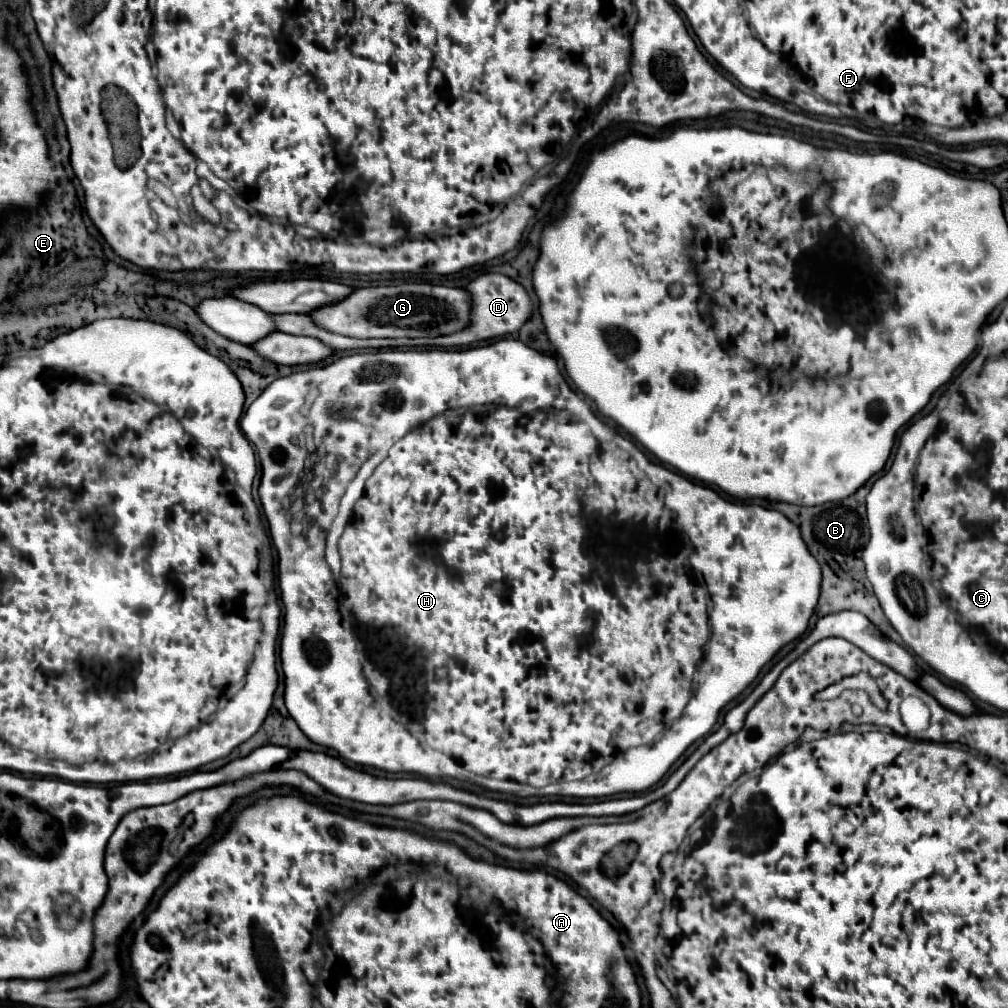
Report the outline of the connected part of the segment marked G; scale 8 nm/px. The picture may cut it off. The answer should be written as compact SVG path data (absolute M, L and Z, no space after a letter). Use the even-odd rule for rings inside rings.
M431 283L363 287L335 305L313 311L311 317L323 329L347 337L439 337L471 325L471 295L465 289Z

